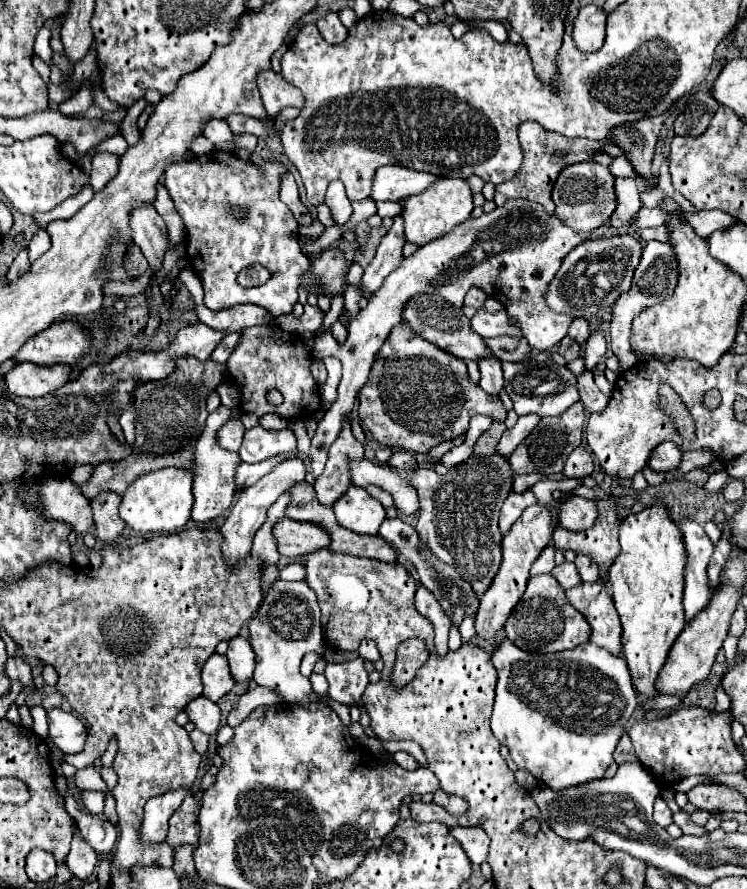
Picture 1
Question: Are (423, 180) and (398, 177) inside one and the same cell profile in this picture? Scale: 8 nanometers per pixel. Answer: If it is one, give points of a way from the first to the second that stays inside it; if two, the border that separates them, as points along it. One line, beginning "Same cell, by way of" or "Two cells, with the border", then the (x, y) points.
Same cell, by way of (399, 176)

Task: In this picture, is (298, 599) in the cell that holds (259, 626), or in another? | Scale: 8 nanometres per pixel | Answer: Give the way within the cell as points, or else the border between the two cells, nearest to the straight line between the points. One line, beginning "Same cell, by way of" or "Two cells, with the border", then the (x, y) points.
Same cell, by way of (268, 620)

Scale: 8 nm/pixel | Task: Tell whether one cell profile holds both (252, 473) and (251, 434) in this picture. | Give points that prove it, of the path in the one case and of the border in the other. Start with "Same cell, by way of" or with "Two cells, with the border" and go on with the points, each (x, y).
Two cells, with the border (241, 462), (247, 464), (258, 464), (260, 463), (260, 461), (265, 461), (270, 457), (275, 457), (281, 455), (282, 453), (295, 453)

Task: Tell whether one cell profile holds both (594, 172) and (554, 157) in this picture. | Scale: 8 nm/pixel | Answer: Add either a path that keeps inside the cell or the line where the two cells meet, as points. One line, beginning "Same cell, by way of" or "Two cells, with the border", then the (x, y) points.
Two cells, with the border (554, 214), (555, 203), (552, 201), (551, 192), (562, 169), (574, 163), (592, 160)

